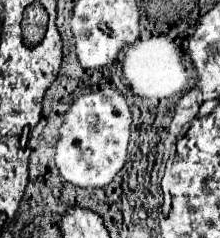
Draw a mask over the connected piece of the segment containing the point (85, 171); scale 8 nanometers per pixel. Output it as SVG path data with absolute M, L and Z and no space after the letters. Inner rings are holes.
M98 89L76 99L62 115L60 139L56 143L56 165L60 175L80 187L104 187L127 160L132 111L124 95L116 89ZM72 149L72 153L66 153Z

